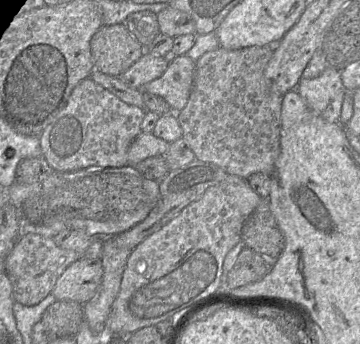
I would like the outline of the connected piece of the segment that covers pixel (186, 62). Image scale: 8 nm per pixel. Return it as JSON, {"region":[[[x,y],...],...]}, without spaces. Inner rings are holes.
{"region":[[[186,55],[177,56],[165,72],[142,87],[143,93],[155,94],[167,101],[173,112],[180,112],[187,104],[195,74],[195,61]]]}

